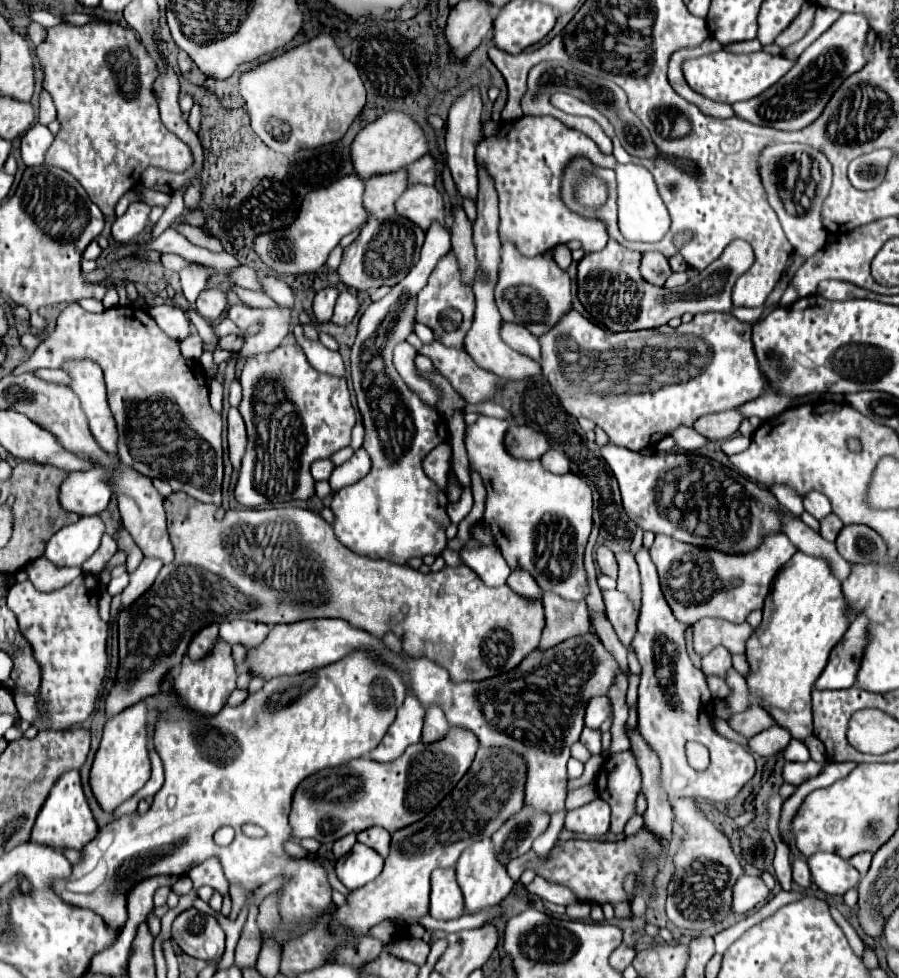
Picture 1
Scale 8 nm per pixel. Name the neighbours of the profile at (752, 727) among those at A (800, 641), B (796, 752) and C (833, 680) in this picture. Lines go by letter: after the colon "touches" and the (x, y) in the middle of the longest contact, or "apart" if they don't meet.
A: touches (772, 717)
B: apart
C: apart

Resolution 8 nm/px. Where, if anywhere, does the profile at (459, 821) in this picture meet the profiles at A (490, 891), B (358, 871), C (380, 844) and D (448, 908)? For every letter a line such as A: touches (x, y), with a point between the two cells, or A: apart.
A: touches (468, 847)
B: touches (373, 879)
C: touches (389, 848)
D: touches (439, 867)

